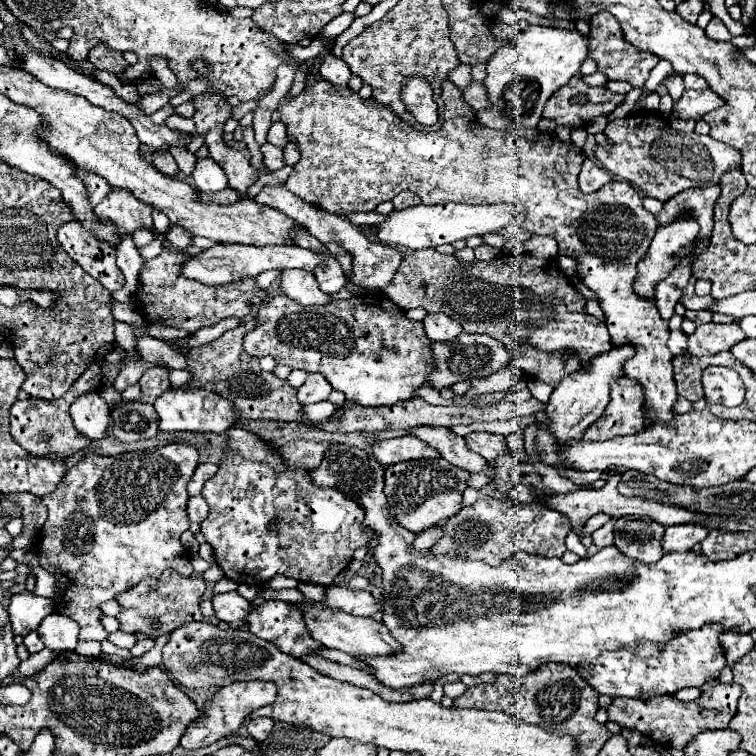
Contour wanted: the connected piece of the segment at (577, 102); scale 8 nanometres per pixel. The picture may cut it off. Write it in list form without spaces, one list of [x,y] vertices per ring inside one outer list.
[[[582,75],[572,77],[560,93],[554,93],[544,109],[544,117],[556,121],[558,125],[582,127],[592,123],[592,119],[612,113],[624,103],[626,95],[608,91],[606,87],[590,87],[584,83]]]

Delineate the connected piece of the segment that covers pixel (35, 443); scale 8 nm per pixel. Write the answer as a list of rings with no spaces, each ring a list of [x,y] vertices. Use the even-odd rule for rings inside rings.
[[[90,365],[82,375],[80,379],[70,387],[70,391],[56,399],[56,401],[40,401],[40,399],[26,399],[26,401],[16,401],[10,409],[10,433],[12,437],[20,443],[20,447],[24,447],[30,455],[38,453],[42,457],[70,457],[78,451],[84,451],[88,449],[92,443],[88,437],[80,435],[74,425],[72,425],[72,419],[70,419],[70,405],[74,399],[78,399],[80,395],[84,395],[86,391],[100,391],[102,387],[102,381],[100,381],[100,367],[98,365]]]

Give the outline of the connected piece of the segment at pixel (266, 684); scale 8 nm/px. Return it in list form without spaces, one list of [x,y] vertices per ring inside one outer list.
[[[236,681],[228,687],[218,689],[214,695],[210,695],[206,703],[206,713],[196,721],[196,725],[190,725],[180,741],[184,749],[196,749],[196,747],[208,747],[210,743],[222,739],[228,735],[228,731],[238,731],[240,725],[250,717],[250,713],[258,707],[270,705],[276,701],[276,685],[272,681]]]

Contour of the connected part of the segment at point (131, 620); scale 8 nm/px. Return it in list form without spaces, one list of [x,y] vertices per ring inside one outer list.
[[[171,569],[165,570],[158,578],[148,577],[138,585],[130,587],[128,591],[116,595],[116,601],[120,605],[120,613],[116,617],[120,623],[120,631],[144,635],[148,639],[158,639],[160,635],[174,631],[184,623],[203,621],[217,625],[219,620],[216,616],[204,617],[198,609],[200,597],[205,590],[206,583],[203,578],[184,577]]]

